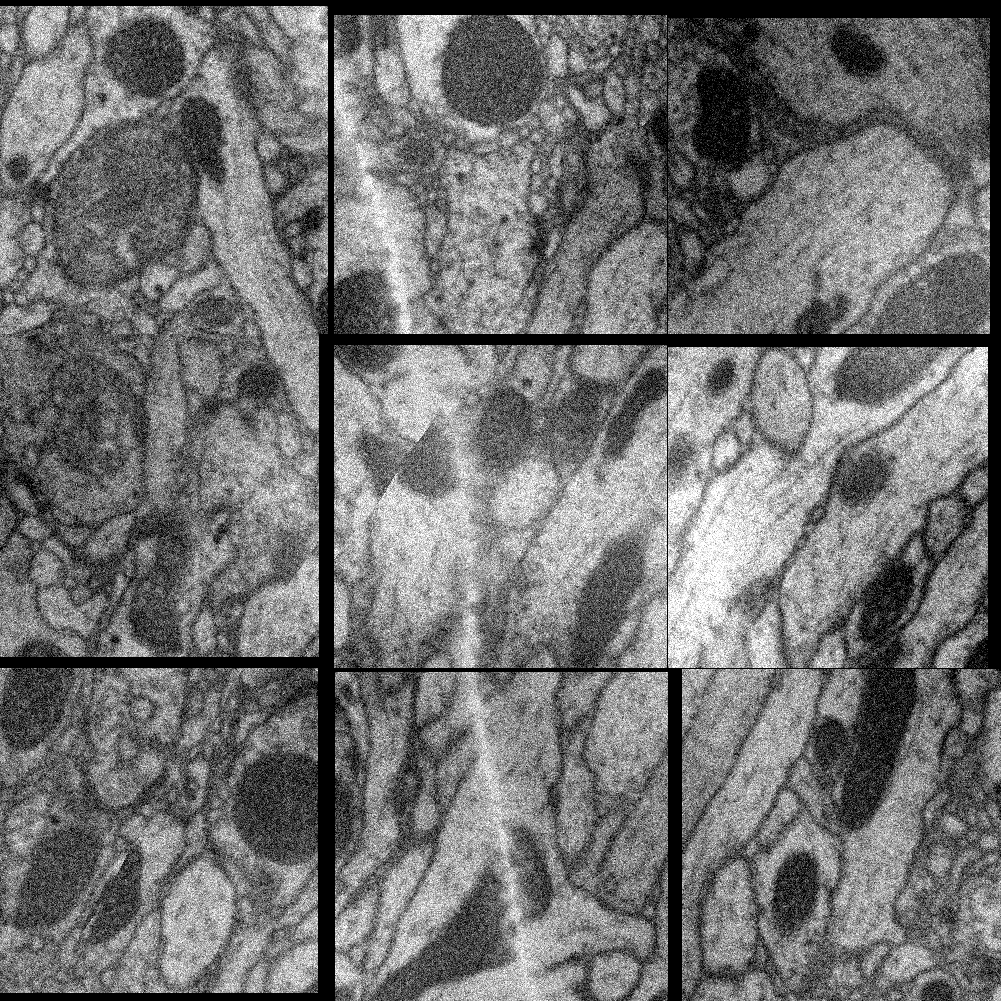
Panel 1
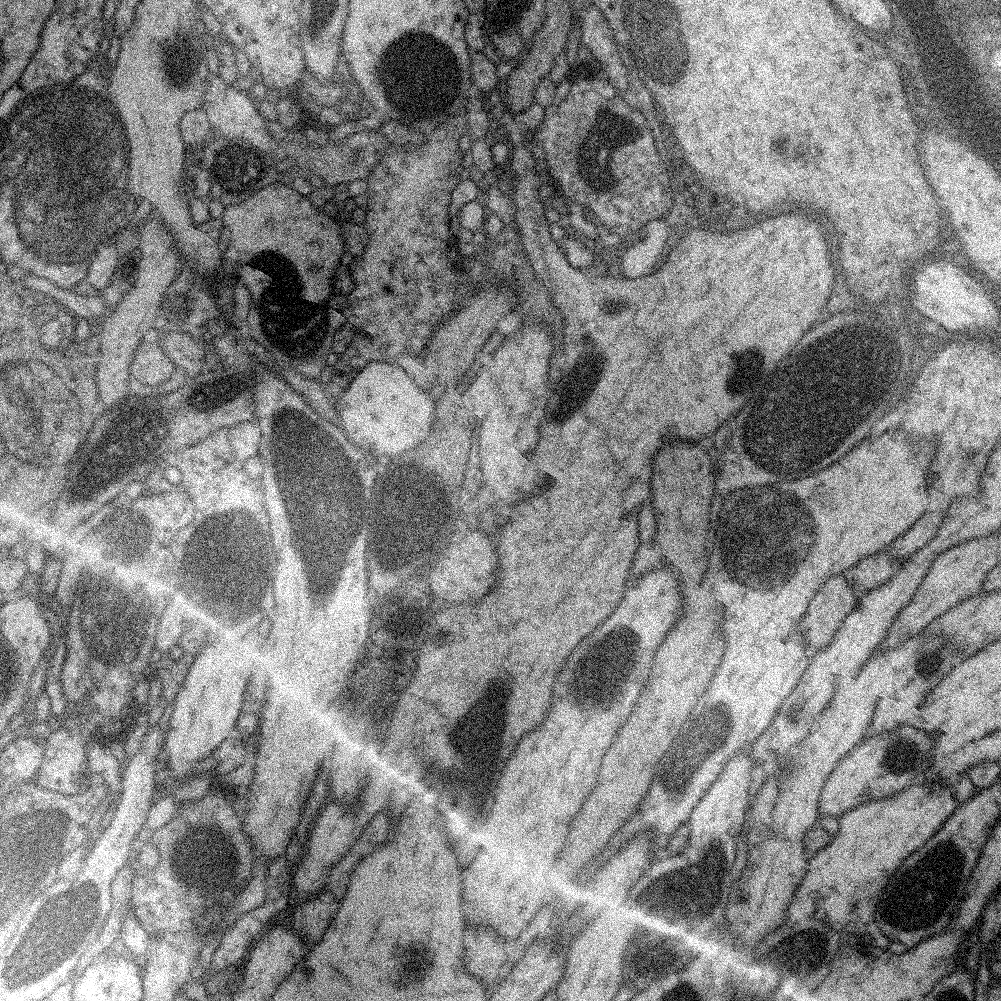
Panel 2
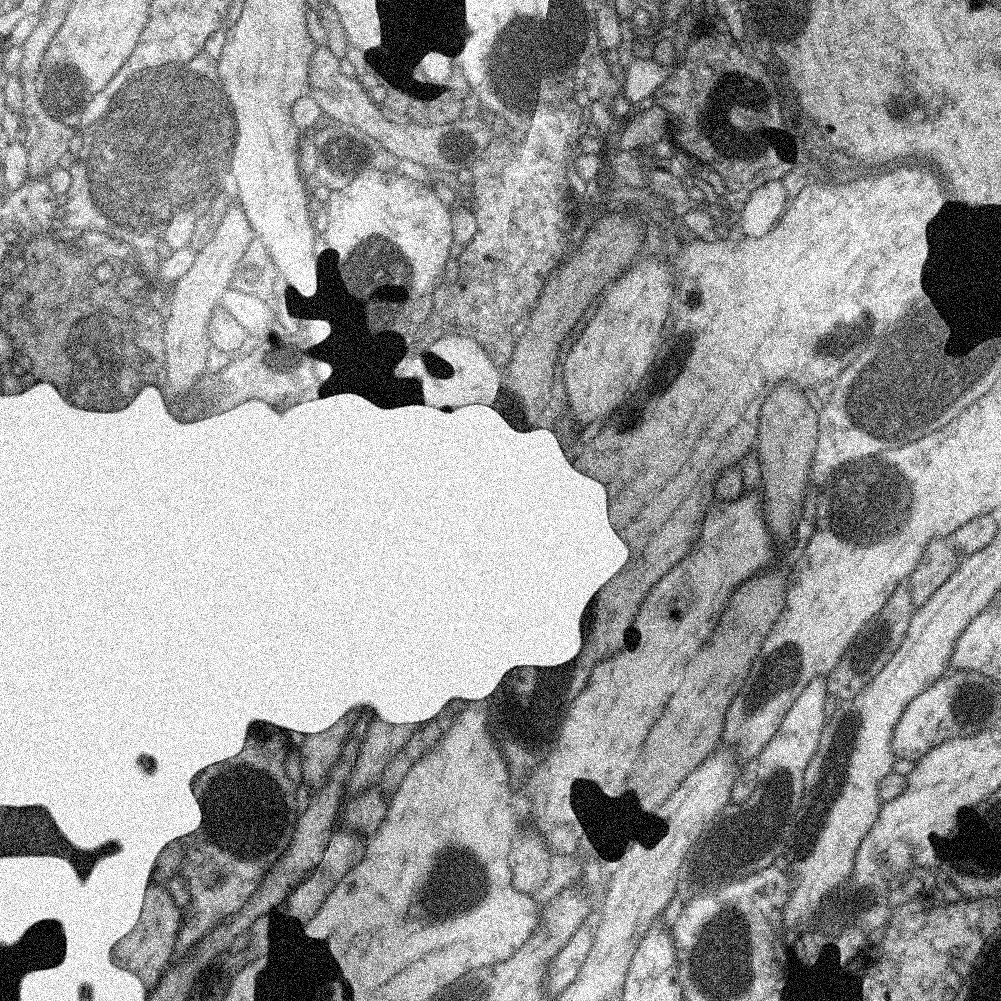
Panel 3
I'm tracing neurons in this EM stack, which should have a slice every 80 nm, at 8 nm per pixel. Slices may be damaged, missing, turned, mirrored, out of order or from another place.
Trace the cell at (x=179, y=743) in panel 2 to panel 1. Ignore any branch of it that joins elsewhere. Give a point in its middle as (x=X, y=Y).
(x=298, y=597)

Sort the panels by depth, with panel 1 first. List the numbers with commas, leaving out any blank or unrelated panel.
1, 3, 2

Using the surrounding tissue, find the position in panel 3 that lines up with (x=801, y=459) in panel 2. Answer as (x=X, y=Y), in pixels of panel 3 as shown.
(x=911, y=426)

